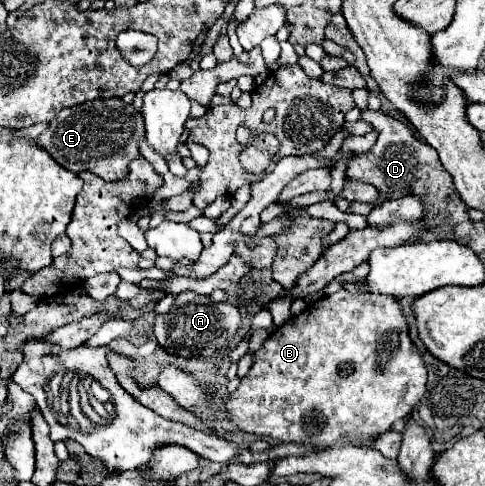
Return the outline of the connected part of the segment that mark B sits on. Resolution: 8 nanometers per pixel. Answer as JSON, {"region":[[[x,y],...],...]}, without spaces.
{"region":[[[340,289],[338,293],[322,297],[314,305],[308,305],[306,311],[302,311],[296,317],[292,317],[288,323],[278,327],[264,341],[264,345],[254,353],[254,363],[252,363],[248,375],[240,381],[238,389],[228,395],[228,401],[224,405],[224,413],[226,413],[228,421],[232,421],[240,431],[252,433],[252,435],[258,435],[258,437],[268,437],[268,439],[282,441],[282,443],[294,443],[294,445],[336,445],[338,441],[346,439],[352,445],[370,447],[370,443],[376,437],[380,437],[382,433],[390,431],[392,425],[398,419],[408,417],[412,413],[412,409],[420,403],[424,393],[426,393],[426,367],[424,367],[420,351],[416,349],[416,345],[408,337],[406,319],[404,319],[404,315],[400,311],[398,299],[390,299],[388,295],[350,295],[348,291]]]}

